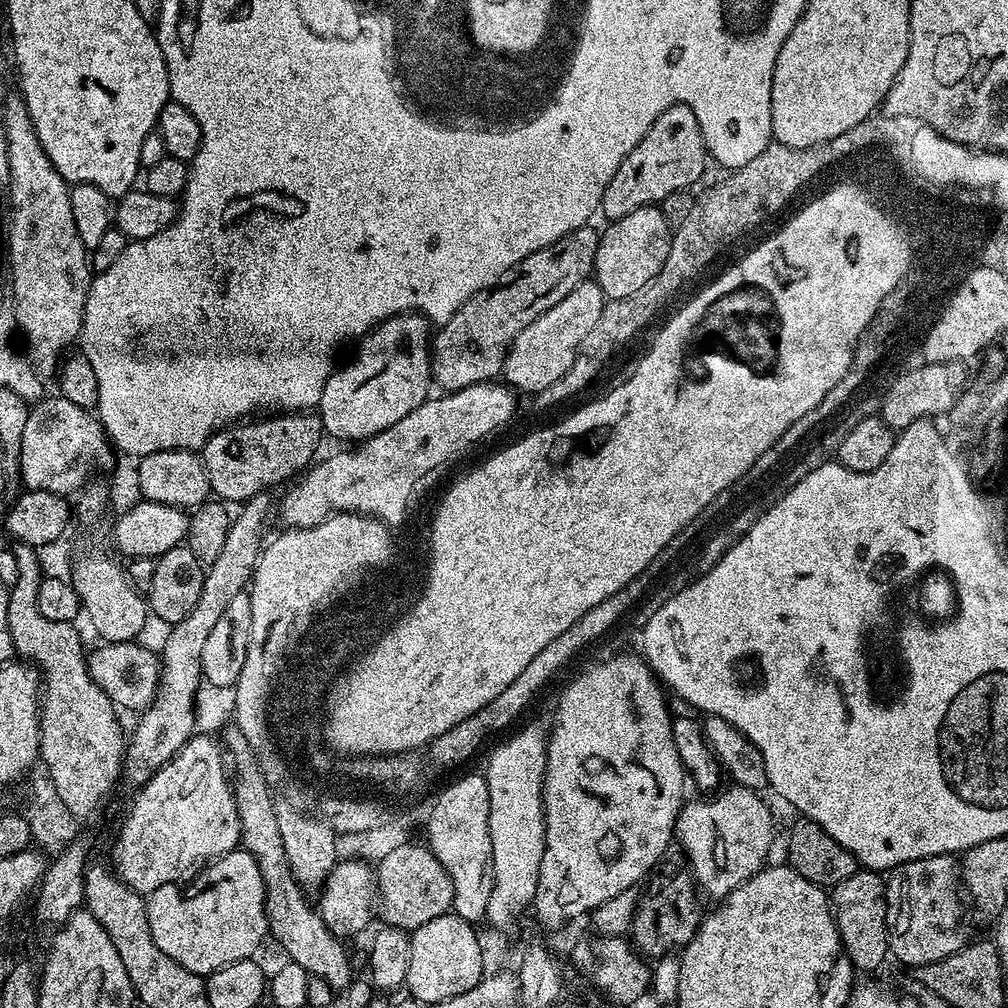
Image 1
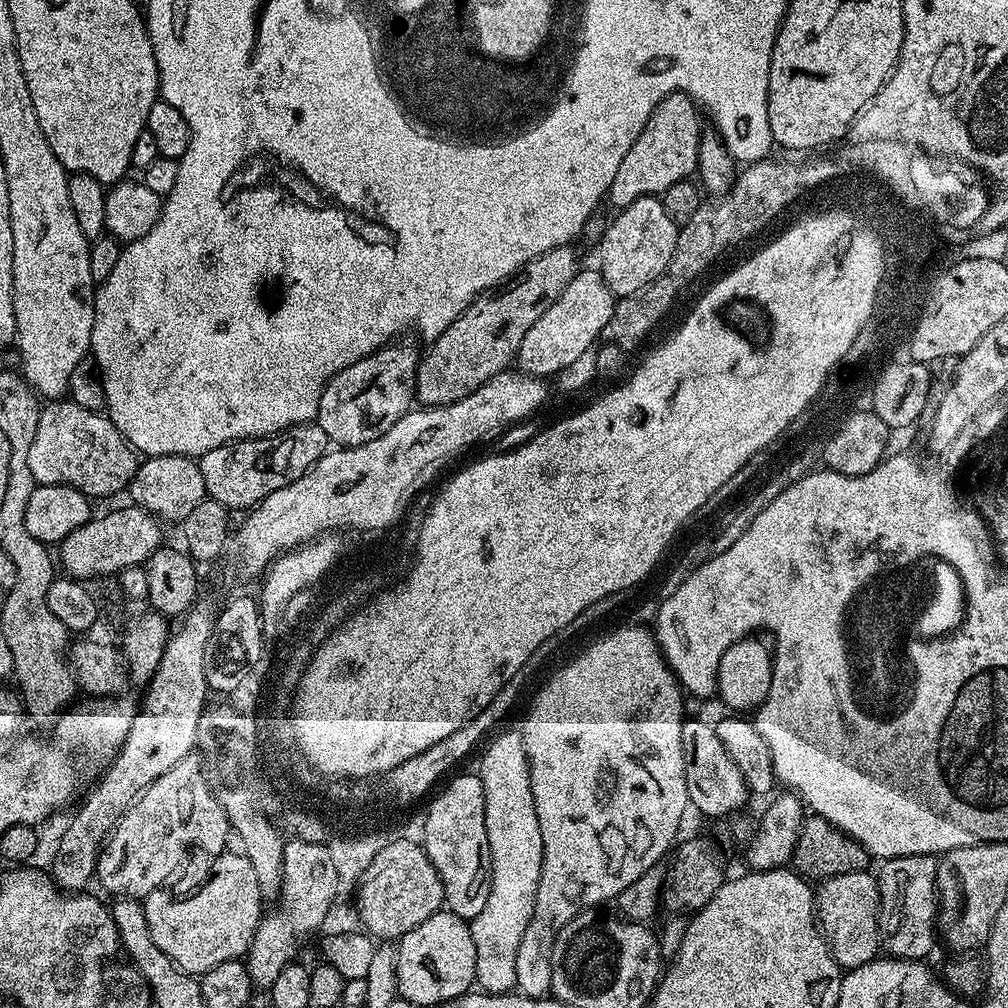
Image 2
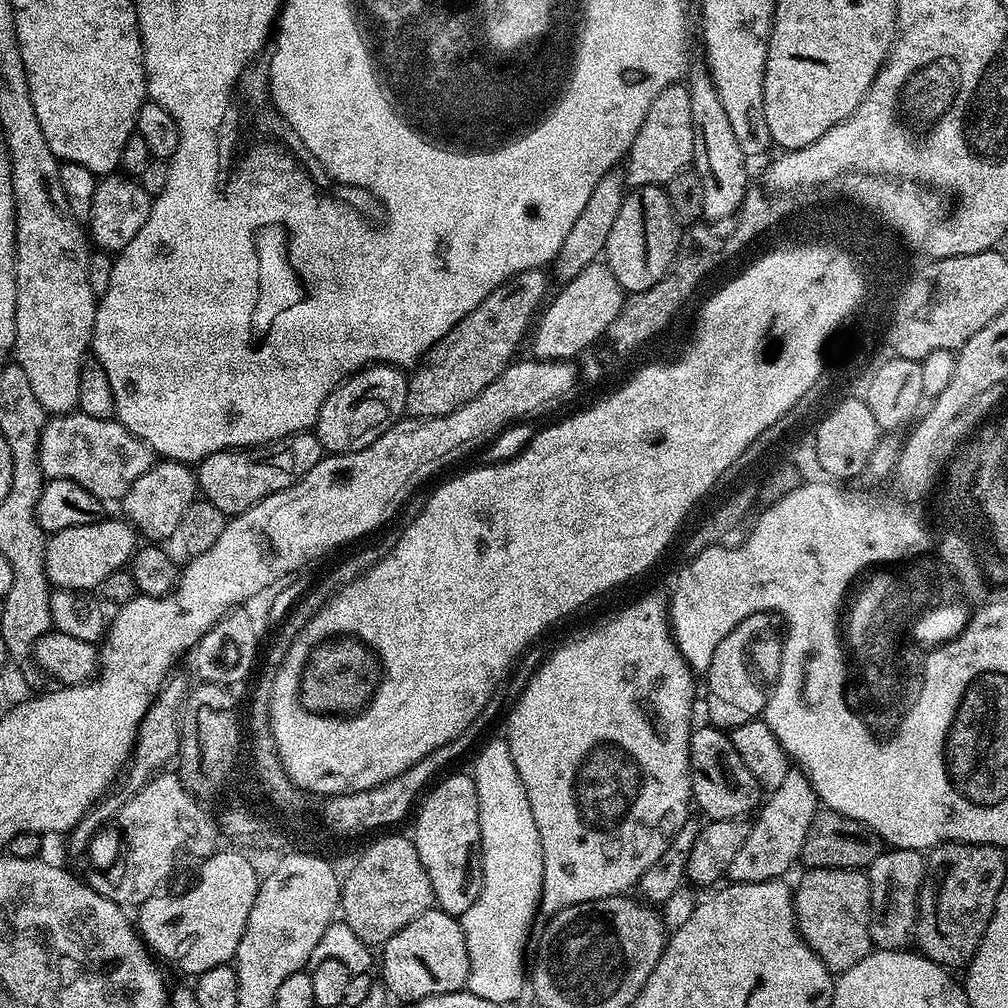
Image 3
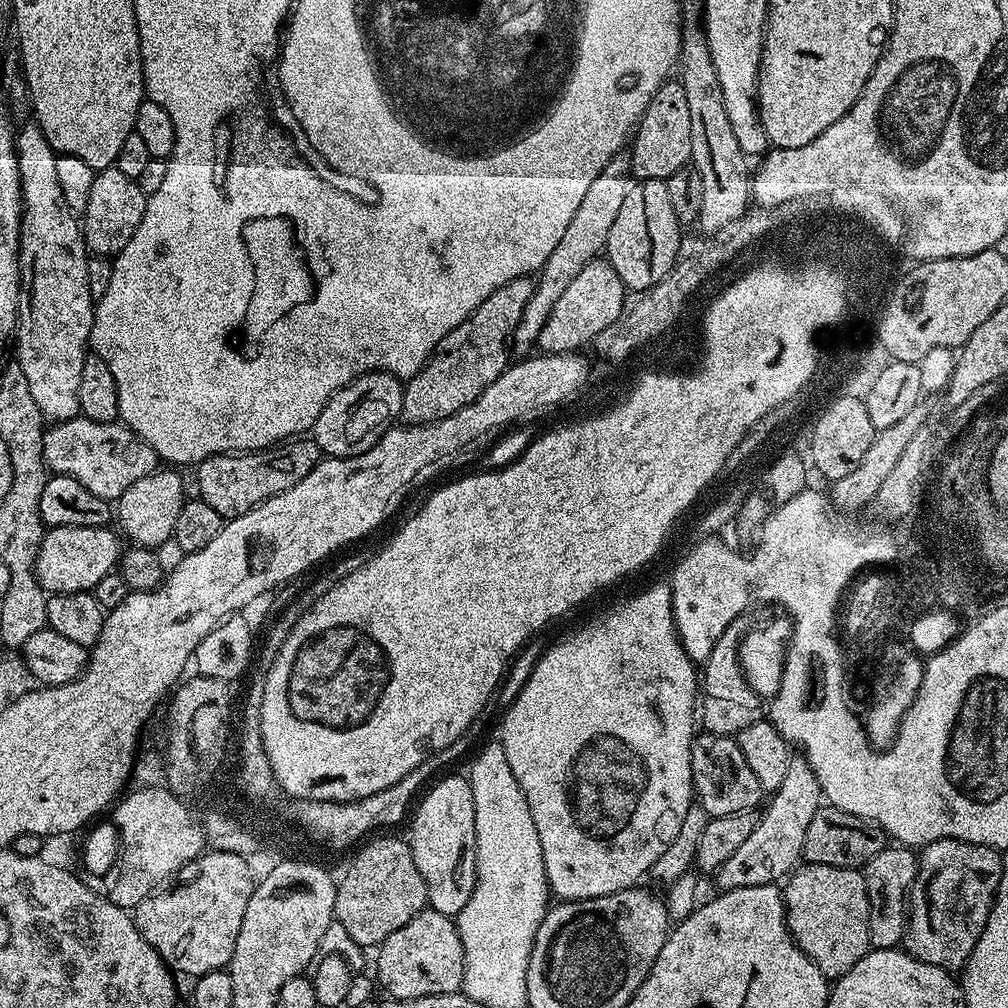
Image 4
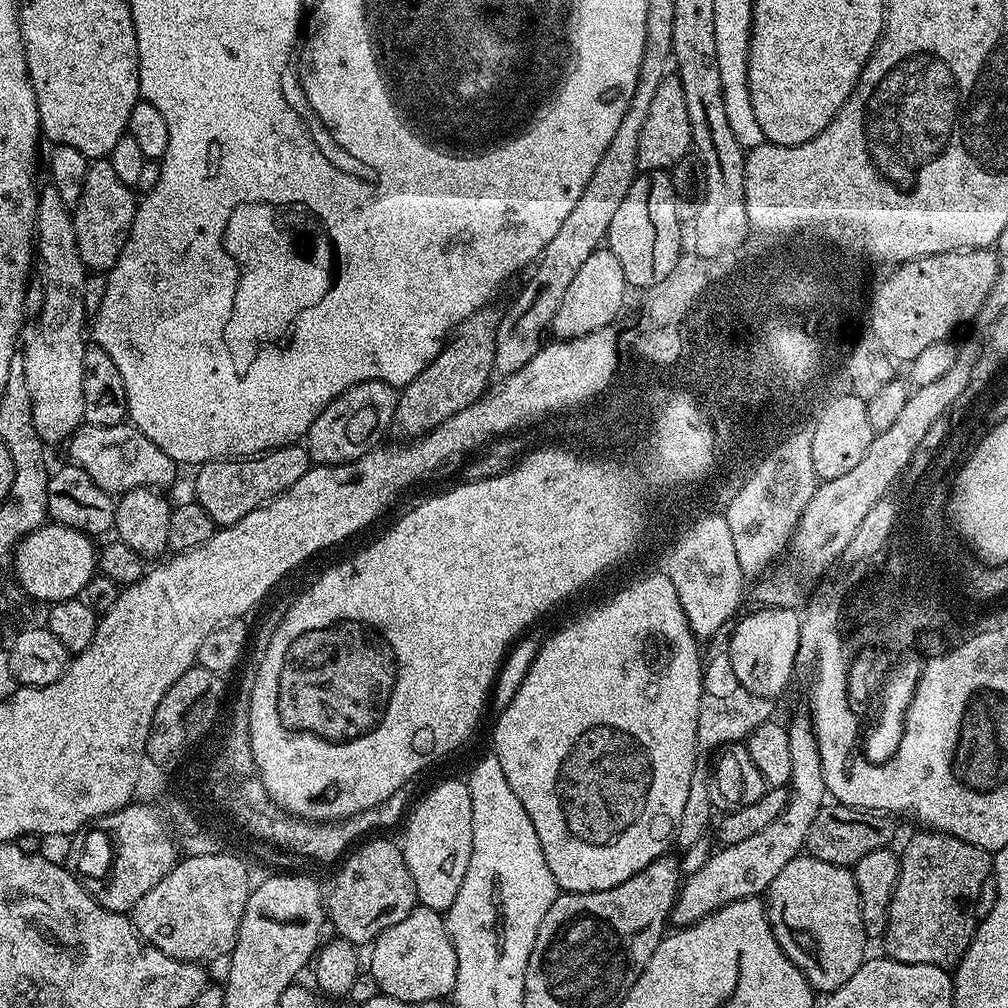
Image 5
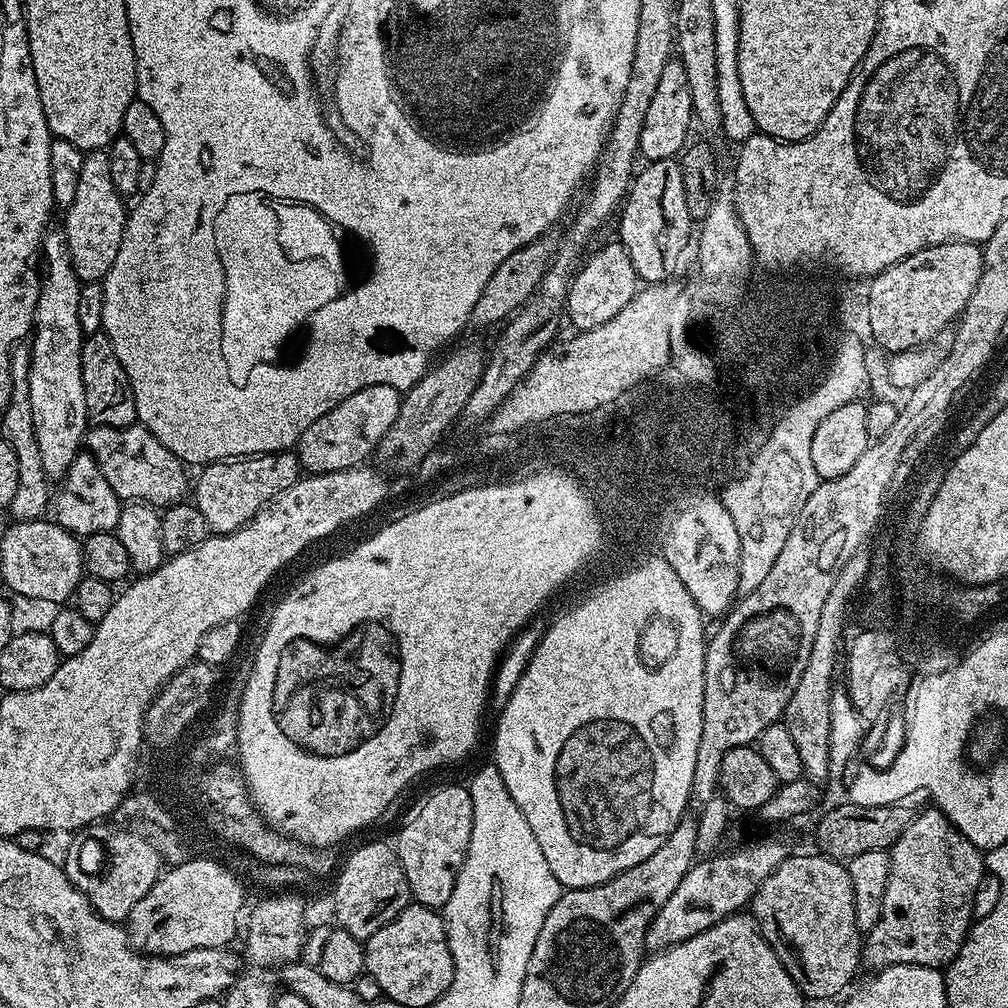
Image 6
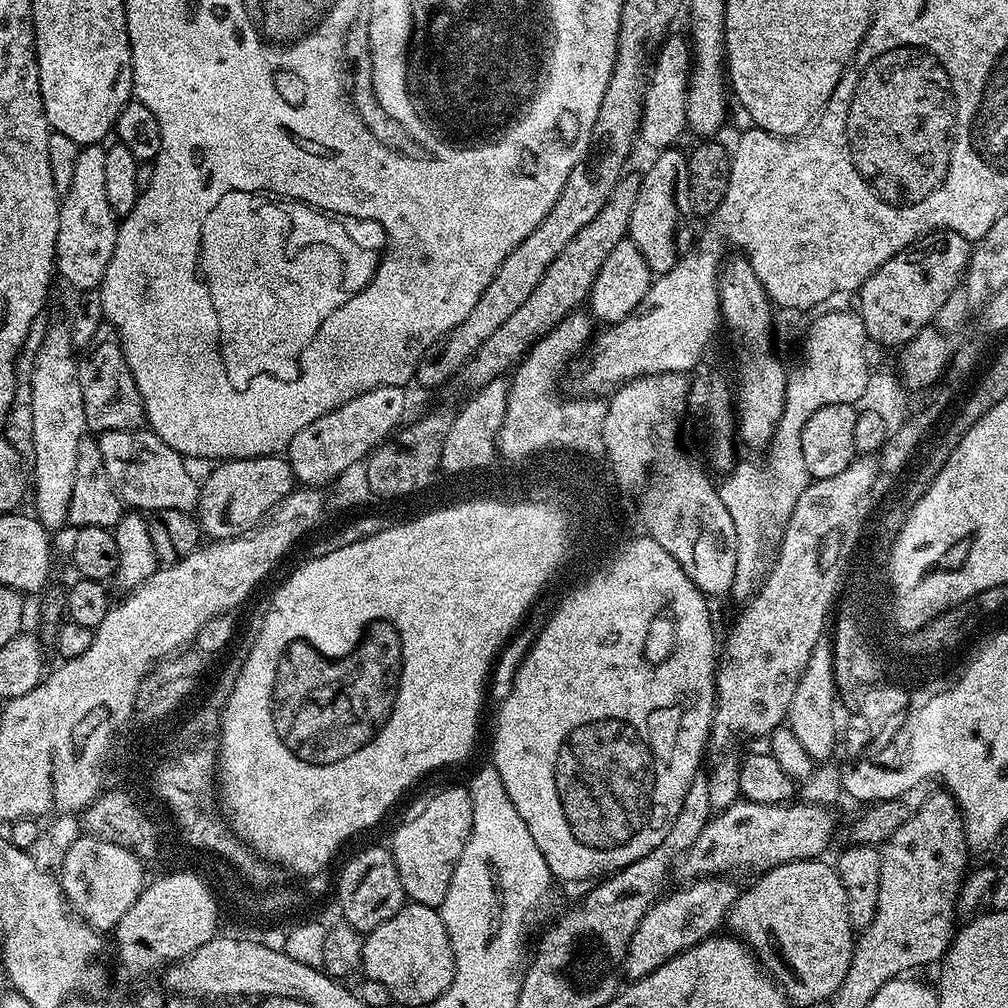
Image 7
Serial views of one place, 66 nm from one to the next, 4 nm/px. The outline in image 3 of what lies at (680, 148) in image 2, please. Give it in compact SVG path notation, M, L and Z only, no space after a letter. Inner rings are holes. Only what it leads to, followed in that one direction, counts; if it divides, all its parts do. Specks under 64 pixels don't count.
M677 82L666 86L666 90L650 102L650 110L646 110L646 118L623 161L622 176L629 189L651 184L666 186L674 174L689 171L693 154L694 121L690 115L690 94L687 83Z

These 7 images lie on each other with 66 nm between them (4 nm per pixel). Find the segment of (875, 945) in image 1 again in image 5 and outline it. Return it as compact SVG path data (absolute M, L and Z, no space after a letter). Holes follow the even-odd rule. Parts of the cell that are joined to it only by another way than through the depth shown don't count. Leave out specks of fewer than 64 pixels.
M807 854L794 857L786 862L785 868L770 882L766 893L768 921L772 927L778 946L802 970L802 974L810 982L817 993L827 994L838 990L864 965L866 953L864 947L870 944L869 937L864 934L862 926L862 910L858 898L858 886L848 868L843 868L830 862L822 862Z

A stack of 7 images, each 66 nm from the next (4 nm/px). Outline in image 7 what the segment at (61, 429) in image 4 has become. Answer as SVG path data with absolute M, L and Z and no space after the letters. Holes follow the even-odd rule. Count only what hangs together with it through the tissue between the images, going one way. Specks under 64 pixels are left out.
M151 430L101 432L98 439L106 474L110 474L110 482L125 505L148 514L163 508L183 512L195 509L200 497L197 477L192 477L191 470L184 465L185 457L166 446Z

